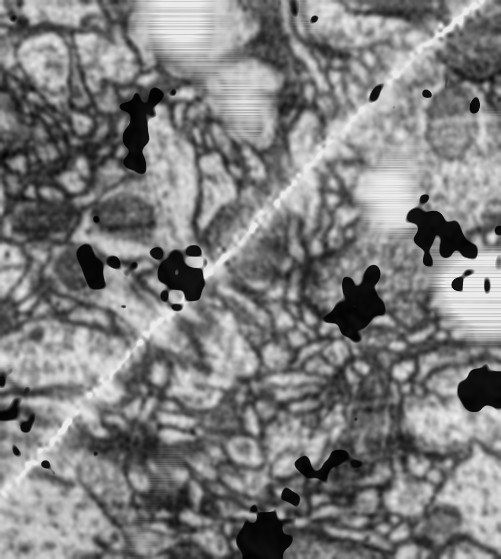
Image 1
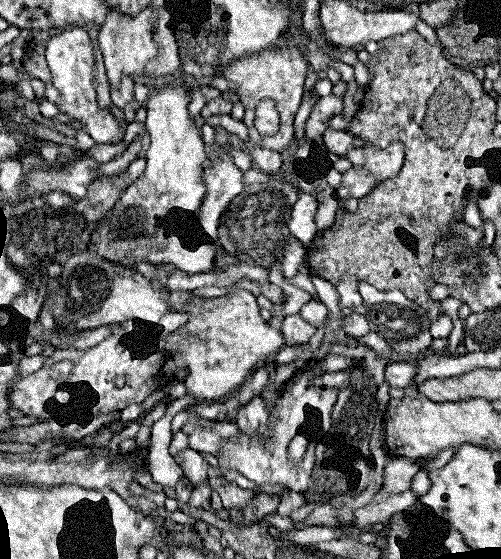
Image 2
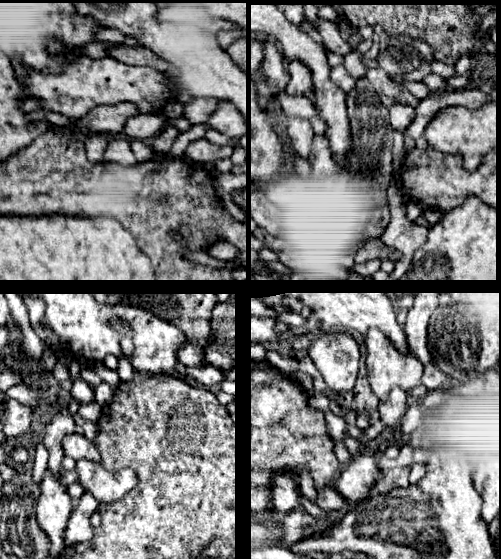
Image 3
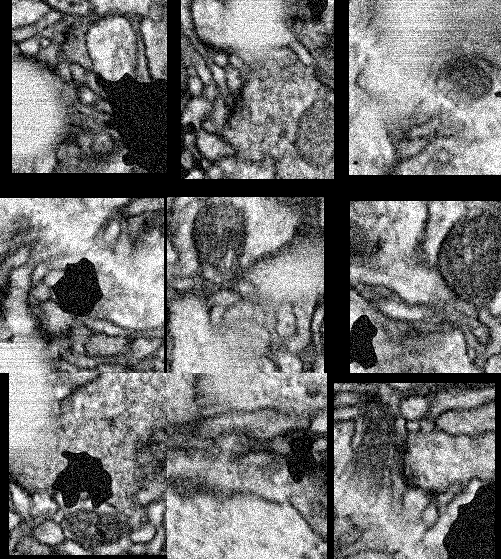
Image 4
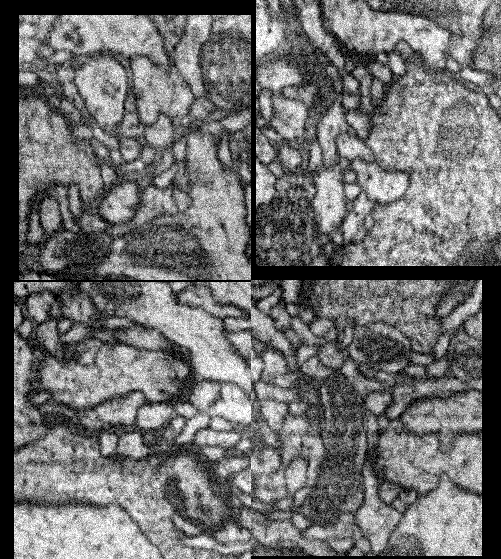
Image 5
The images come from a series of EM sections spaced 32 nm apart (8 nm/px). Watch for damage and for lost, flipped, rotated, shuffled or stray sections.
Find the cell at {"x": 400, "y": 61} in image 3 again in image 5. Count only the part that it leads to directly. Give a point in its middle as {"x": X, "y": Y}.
{"x": 387, "y": 349}

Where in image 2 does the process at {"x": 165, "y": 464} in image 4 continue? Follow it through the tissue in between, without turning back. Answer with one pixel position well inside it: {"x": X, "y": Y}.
{"x": 460, "y": 261}

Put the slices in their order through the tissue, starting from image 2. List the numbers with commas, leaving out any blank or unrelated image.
2, 4, 1, 5, 3

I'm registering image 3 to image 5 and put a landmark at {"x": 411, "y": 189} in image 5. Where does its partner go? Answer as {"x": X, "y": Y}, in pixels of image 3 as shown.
{"x": 139, "y": 483}

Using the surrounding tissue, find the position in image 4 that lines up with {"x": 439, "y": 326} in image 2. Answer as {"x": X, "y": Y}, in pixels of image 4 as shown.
{"x": 142, "y": 531}

